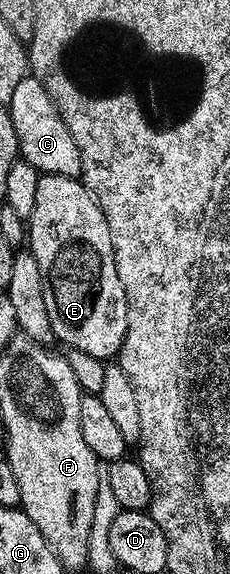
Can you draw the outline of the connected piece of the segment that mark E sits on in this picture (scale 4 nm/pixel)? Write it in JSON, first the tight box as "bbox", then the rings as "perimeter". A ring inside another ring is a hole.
{"bbox":[28,174,128,363],"perimeter":[[[41,174],[40,183],[36,186],[36,207],[32,210],[32,215],[28,219],[28,248],[32,255],[36,255],[36,263],[40,263],[40,279],[44,279],[44,303],[48,306],[48,319],[52,323],[55,338],[59,342],[62,340],[66,344],[65,348],[67,350],[82,351],[84,354],[105,363],[117,358],[128,331],[128,303],[124,295],[124,287],[116,275],[116,259],[112,247],[112,235],[108,231],[108,219],[104,219],[104,211],[98,205],[98,201],[79,178]]]}

